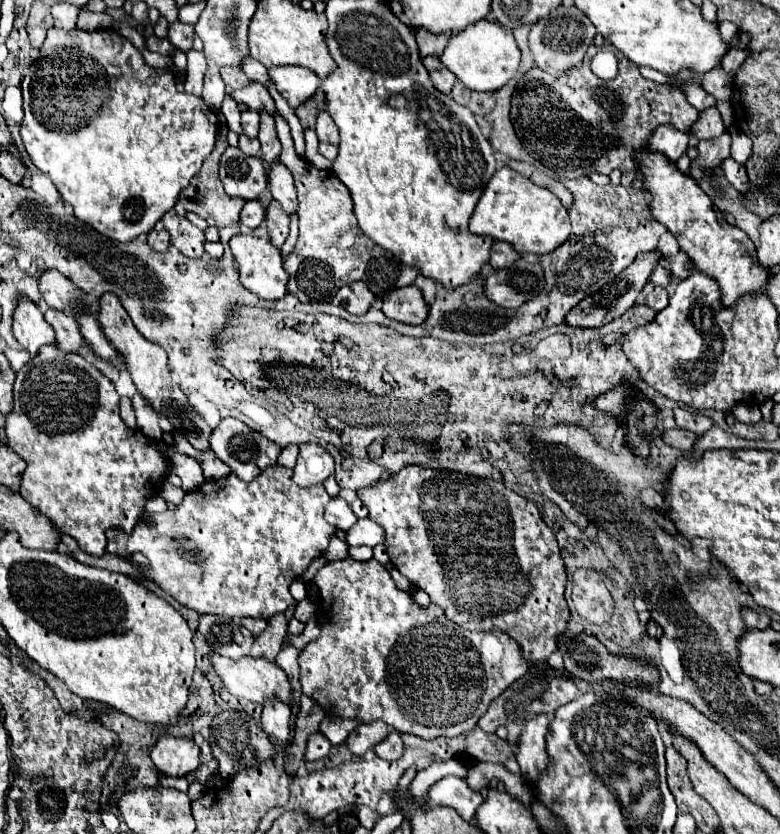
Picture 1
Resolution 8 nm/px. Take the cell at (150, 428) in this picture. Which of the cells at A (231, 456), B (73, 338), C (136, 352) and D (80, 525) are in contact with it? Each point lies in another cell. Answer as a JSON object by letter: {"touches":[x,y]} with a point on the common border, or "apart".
{"A":"apart","B":"apart","C":{"touches":[150,404]},"D":{"touches":[146,435]}}

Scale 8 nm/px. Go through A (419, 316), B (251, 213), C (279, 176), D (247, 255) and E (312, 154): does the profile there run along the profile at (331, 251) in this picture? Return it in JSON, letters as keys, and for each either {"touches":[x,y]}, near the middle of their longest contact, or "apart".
{"A":{"touches":[397,287]},"B":"apart","C":{"touches":[293,181]},"D":{"touches":[287,273]},"E":{"touches":[315,165]}}

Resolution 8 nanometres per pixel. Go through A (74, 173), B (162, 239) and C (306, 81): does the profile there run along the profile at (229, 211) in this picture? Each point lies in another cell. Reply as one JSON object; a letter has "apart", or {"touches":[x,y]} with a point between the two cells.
{"A":{"touches":[201,165]},"B":"apart","C":"apart"}

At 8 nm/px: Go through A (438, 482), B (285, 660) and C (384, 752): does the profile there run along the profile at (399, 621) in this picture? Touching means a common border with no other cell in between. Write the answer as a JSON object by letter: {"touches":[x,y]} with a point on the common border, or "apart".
{"A":{"touches":[484,631]},"B":{"touches":[299,672]},"C":{"touches":[396,731]}}

